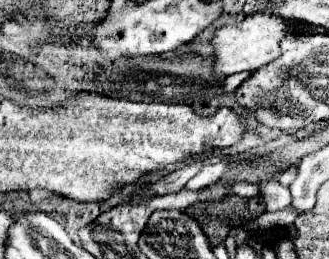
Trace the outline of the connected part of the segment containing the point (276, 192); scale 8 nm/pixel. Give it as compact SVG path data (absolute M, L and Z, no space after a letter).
M268 180L268 182L264 182L262 186L260 186L260 196L264 198L264 202L266 202L266 210L268 212L276 212L276 210L282 210L282 208L286 208L292 200L292 196L290 196L290 190L288 188L284 188L280 182L276 182L276 180Z

